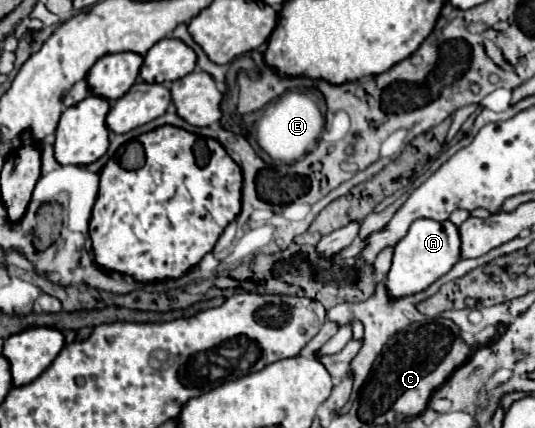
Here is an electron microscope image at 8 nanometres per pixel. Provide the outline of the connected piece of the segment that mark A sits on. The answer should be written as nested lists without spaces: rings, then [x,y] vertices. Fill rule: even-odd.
[[[418,219],[410,225],[406,237],[402,237],[394,249],[392,267],[388,271],[388,291],[392,297],[414,295],[424,291],[438,277],[448,273],[460,259],[460,233],[452,221],[434,221],[434,219]]]

